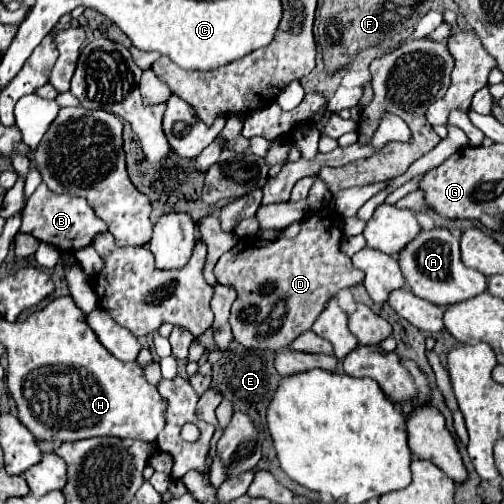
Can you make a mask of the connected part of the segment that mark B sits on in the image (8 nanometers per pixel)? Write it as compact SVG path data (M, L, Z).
M41 183L35 189L33 199L29 199L23 209L21 231L33 235L37 241L51 243L57 249L63 249L65 253L73 253L75 249L89 245L97 233L107 231L107 225L93 213L93 209L89 207L89 203L85 199L49 193L47 185Z

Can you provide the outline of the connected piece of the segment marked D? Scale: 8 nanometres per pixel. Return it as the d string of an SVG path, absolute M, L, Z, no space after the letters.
M323 207L305 217L295 239L239 239L237 245L217 261L217 281L237 289L229 323L241 345L271 351L289 347L297 335L313 327L313 321L331 295L363 281L365 273L355 269L351 259L341 253L341 237L341 217L331 207Z

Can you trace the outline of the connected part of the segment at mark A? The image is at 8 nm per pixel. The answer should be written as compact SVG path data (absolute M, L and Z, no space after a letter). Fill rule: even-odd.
M445 227L421 229L417 237L399 251L397 263L405 277L405 285L417 297L433 301L437 305L453 305L455 301L469 299L475 293L483 293L487 289L487 277L477 269L463 265L459 253L459 239L453 237Z

